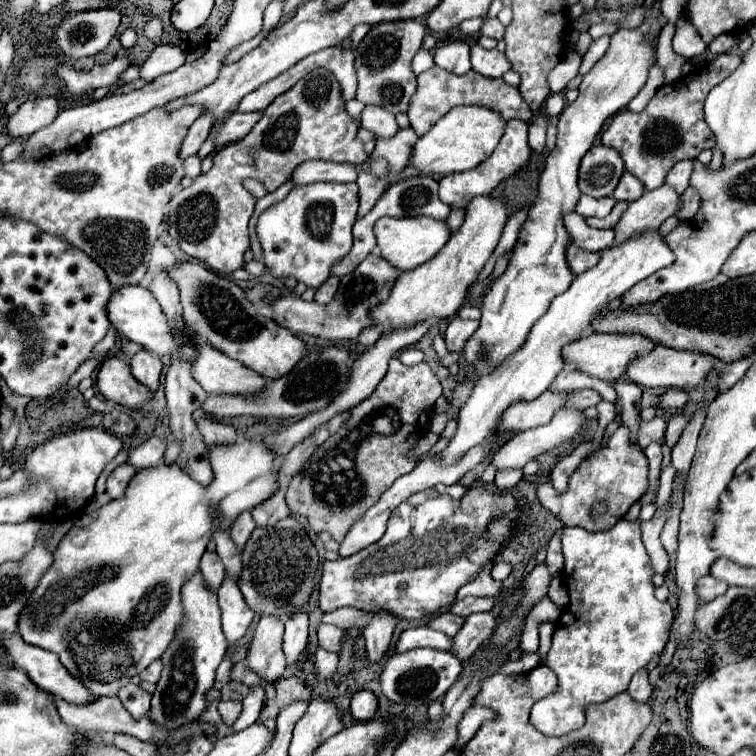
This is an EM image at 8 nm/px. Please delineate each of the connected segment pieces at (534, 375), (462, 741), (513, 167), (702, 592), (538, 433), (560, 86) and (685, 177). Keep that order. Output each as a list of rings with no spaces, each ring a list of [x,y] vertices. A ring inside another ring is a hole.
[[[648,230],[638,236],[632,236],[630,240],[618,244],[616,248],[608,248],[594,268],[576,276],[570,288],[564,294],[558,294],[552,300],[548,312],[532,326],[528,340],[524,342],[524,348],[512,354],[492,376],[484,376],[476,382],[470,398],[460,408],[458,430],[450,438],[448,448],[442,452],[442,464],[454,464],[466,450],[488,440],[498,424],[500,414],[510,404],[520,400],[530,402],[538,398],[542,392],[546,392],[556,374],[564,368],[564,362],[560,360],[560,348],[580,338],[590,328],[590,320],[594,320],[594,316],[600,310],[604,310],[608,302],[622,296],[634,284],[658,272],[660,268],[670,266],[674,258],[676,256],[664,242],[664,236],[658,230]]]
[[[472,706],[472,708],[464,714],[464,718],[462,718],[460,726],[458,726],[458,742],[456,742],[456,750],[460,752],[460,750],[468,744],[468,740],[472,740],[472,736],[478,732],[478,728],[480,728],[484,722],[494,720],[494,718],[496,718],[494,714],[496,714],[496,712],[490,710],[490,708],[484,708],[484,706]]]
[[[510,120],[506,124],[506,132],[500,140],[500,144],[496,146],[496,150],[492,152],[490,158],[486,158],[482,164],[478,164],[472,170],[466,172],[456,172],[456,174],[448,174],[444,178],[440,178],[440,200],[446,202],[452,208],[466,208],[470,196],[478,196],[478,194],[488,194],[496,188],[498,182],[502,182],[504,178],[512,176],[514,172],[518,172],[530,158],[530,146],[528,146],[528,124],[522,120]]]
[[[704,576],[696,584],[696,592],[698,592],[702,602],[708,602],[708,600],[714,600],[716,596],[722,596],[728,588],[730,586],[724,580],[718,580],[714,576]]]
[[[562,408],[554,414],[554,418],[544,424],[544,426],[536,426],[536,428],[530,428],[526,432],[518,432],[510,442],[506,442],[500,450],[494,452],[492,456],[492,464],[498,468],[498,470],[504,469],[523,469],[526,466],[528,460],[534,460],[538,458],[540,454],[546,454],[566,442],[570,442],[584,426],[586,422],[586,416],[584,416],[584,410],[578,410],[578,408]]]
[[[576,52],[566,54],[558,62],[558,66],[548,74],[550,90],[552,92],[564,92],[566,90],[566,84],[578,74],[578,68],[580,68],[580,54],[576,54]]]
[[[680,160],[666,176],[666,184],[676,188],[676,192],[684,192],[690,186],[690,176],[694,172],[694,160]]]

